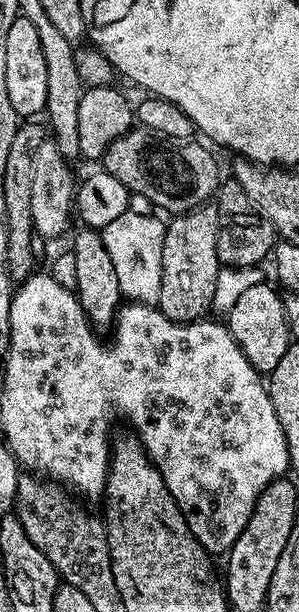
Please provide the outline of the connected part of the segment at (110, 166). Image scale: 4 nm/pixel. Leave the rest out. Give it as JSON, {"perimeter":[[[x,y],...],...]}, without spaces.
{"perimeter":[[[133,127],[110,143],[102,158],[102,169],[126,183],[129,194],[145,197],[150,204],[165,209],[168,215],[188,213],[211,202],[222,180],[220,169],[207,149],[209,146],[198,142],[196,139],[165,141],[149,129]]]}

